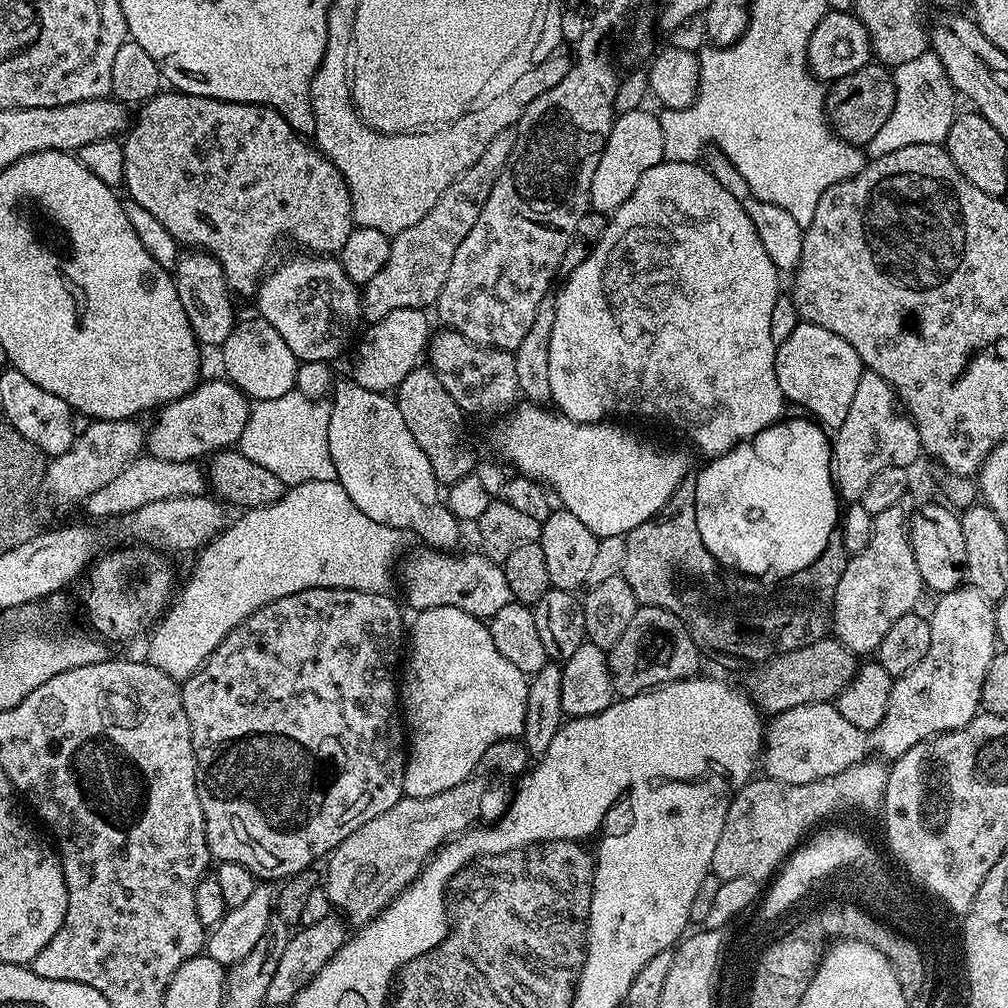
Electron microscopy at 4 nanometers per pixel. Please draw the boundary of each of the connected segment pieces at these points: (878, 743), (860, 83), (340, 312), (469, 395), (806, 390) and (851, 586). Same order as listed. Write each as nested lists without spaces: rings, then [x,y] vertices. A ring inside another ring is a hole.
[[[961,586],[950,590],[949,592],[943,593],[937,600],[940,601],[937,602],[936,609],[930,612],[930,619],[928,622],[930,626],[930,650],[926,650],[926,654],[922,657],[922,662],[918,662],[918,666],[906,670],[906,674],[902,674],[893,679],[892,689],[890,690],[890,702],[886,706],[886,714],[882,718],[882,722],[878,722],[878,726],[874,730],[867,732],[858,726],[854,726],[850,722],[846,722],[846,718],[842,718],[842,714],[836,709],[835,703],[832,702],[794,706],[785,712],[777,712],[767,721],[764,729],[762,772],[767,779],[777,780],[778,782],[790,782],[791,784],[805,784],[806,782],[825,780],[834,774],[842,774],[842,770],[846,770],[850,766],[854,766],[863,760],[875,757],[877,754],[884,758],[895,758],[906,754],[906,750],[910,750],[910,746],[918,746],[918,742],[928,740],[931,736],[938,736],[941,732],[953,732],[954,730],[958,730],[962,726],[966,726],[966,722],[970,722],[978,715],[982,708],[980,695],[982,694],[982,686],[986,682],[986,670],[990,670],[990,662],[995,658],[998,651],[998,641],[996,638],[996,609],[993,601],[986,598],[986,594],[981,594],[977,588],[971,586]]]
[[[870,62],[862,66],[862,70],[854,70],[854,74],[846,74],[846,78],[838,78],[827,85],[824,98],[826,119],[833,132],[847,144],[865,146],[885,125],[894,110],[895,98],[893,73],[879,62]]]
[[[300,254],[271,269],[256,289],[254,303],[258,316],[281,334],[298,361],[332,362],[344,352],[352,335],[362,324],[361,289],[346,274],[339,259],[328,254]]]
[[[440,330],[440,333],[437,331],[428,341],[426,360],[438,374],[438,382],[442,382],[442,386],[446,386],[450,398],[454,398],[454,402],[458,402],[458,406],[465,414],[472,414],[472,412],[481,412],[484,416],[492,416],[495,412],[504,414],[517,403],[520,396],[518,373],[514,371],[514,358],[511,351],[503,348],[484,348],[481,344],[475,344],[462,338],[462,334],[451,330]]]
[[[802,322],[786,342],[776,346],[774,374],[778,374],[778,386],[785,401],[805,408],[808,411],[805,413],[825,430],[838,429],[842,422],[846,422],[861,371],[862,365],[854,346],[822,326]]]
[[[900,504],[882,510],[872,517],[872,533],[868,548],[855,553],[849,559],[846,570],[838,582],[830,613],[830,632],[847,648],[857,654],[875,653],[886,630],[898,622],[907,612],[913,611],[925,591],[922,574],[918,574],[918,562],[914,562],[914,550],[908,541],[906,512]]]

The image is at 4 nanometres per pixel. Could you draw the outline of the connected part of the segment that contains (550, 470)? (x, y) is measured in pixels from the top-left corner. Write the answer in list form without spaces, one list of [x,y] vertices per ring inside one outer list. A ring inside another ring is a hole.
[[[520,402],[515,405],[500,421],[496,429],[492,432],[492,444],[500,451],[500,456],[504,460],[509,460],[513,464],[515,471],[521,476],[526,476],[537,485],[552,487],[551,495],[561,500],[563,511],[574,514],[583,522],[597,538],[606,536],[627,536],[630,530],[634,530],[634,526],[638,526],[642,522],[646,522],[658,510],[662,510],[662,506],[666,506],[666,502],[674,494],[674,490],[689,475],[688,460],[680,452],[659,452],[652,444],[643,444],[638,437],[632,432],[627,432],[624,428],[619,428],[616,422],[601,422],[599,424],[579,424],[570,418],[561,416],[555,410],[549,410],[547,407],[534,404],[531,402]]]

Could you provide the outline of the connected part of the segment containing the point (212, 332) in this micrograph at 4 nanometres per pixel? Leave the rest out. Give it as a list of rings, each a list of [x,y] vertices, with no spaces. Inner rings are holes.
[[[184,250],[176,260],[174,279],[178,298],[182,298],[182,306],[188,315],[190,326],[194,330],[197,341],[201,345],[224,345],[230,337],[232,329],[238,323],[236,308],[232,305],[233,293],[228,287],[222,266],[203,250]]]

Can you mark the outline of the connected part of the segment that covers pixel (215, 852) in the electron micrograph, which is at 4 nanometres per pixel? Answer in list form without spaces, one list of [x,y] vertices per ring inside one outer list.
[[[311,588],[302,590],[298,594],[290,594],[286,598],[278,598],[270,602],[262,610],[250,614],[246,622],[242,622],[230,632],[218,646],[218,650],[199,668],[189,680],[183,681],[180,693],[182,694],[182,706],[186,706],[186,718],[190,718],[190,734],[194,742],[194,758],[196,759],[196,785],[198,786],[198,802],[202,802],[202,814],[206,822],[206,842],[211,859],[225,864],[237,864],[246,866],[252,875],[264,882],[276,880],[283,882],[288,877],[298,874],[302,870],[313,867],[317,862],[323,861],[325,857],[332,853],[358,826],[370,822],[370,818],[378,818],[385,810],[390,810],[404,796],[404,762],[406,759],[406,728],[402,723],[402,708],[398,703],[398,668],[396,672],[396,663],[401,663],[402,652],[400,656],[400,643],[406,640],[406,620],[400,617],[400,608],[392,601],[391,595],[370,594],[362,590],[346,590],[345,588]]]

